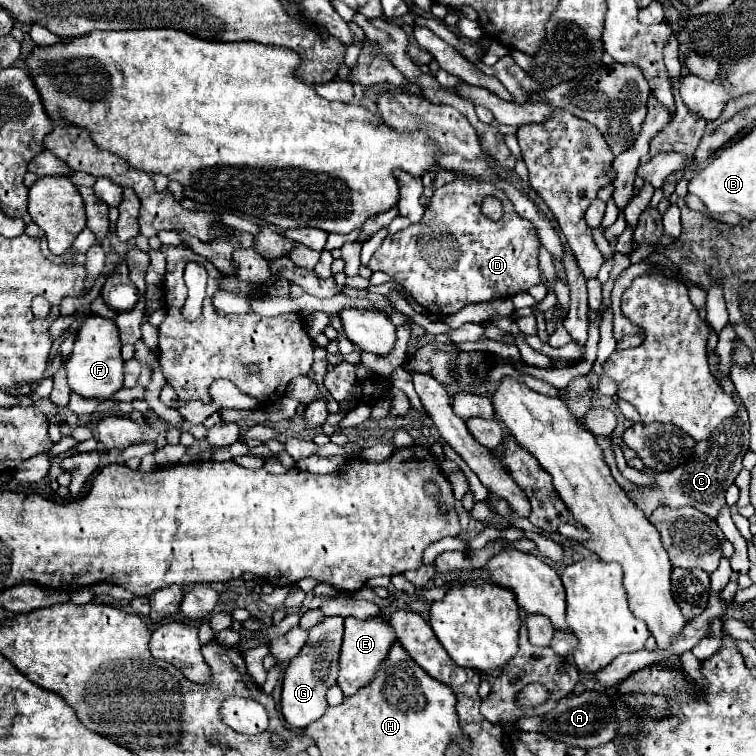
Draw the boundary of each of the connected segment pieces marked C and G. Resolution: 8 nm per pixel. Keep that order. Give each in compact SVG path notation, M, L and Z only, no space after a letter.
M739 405L737 415L723 421L709 439L697 441L693 457L687 461L687 465L681 465L677 469L665 471L657 475L657 487L653 489L641 489L631 485L629 497L631 501L649 517L655 507L659 507L665 501L671 501L671 507L681 505L695 505L699 511L703 511L709 517L717 517L721 505L725 505L725 491L735 481L737 473L741 471L741 459L743 453L749 449L749 419L743 405Z
M325 617L323 623L309 629L307 645L301 653L289 663L283 679L283 693L281 693L281 711L285 721L291 729L305 729L309 723L317 721L325 709L325 691L331 685L331 679L337 677L337 659L343 639L343 619L341 617Z

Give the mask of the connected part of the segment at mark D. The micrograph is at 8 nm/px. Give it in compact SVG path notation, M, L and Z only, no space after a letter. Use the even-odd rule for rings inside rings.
M457 177L455 181L437 189L419 223L409 225L395 235L387 235L381 247L373 253L369 269L393 275L395 281L405 287L417 303L421 303L429 313L441 317L453 315L469 303L491 303L495 299L505 299L515 293L527 291L529 287L541 283L539 241L533 223L513 211L513 205L511 201L507 201L503 191L467 177ZM489 195L497 197L503 203L503 217L499 221L491 221L481 211L481 203Z

